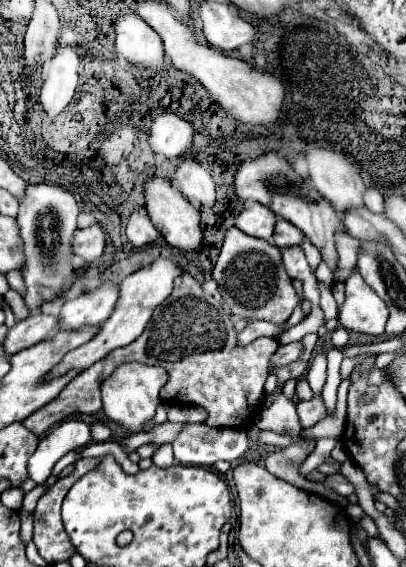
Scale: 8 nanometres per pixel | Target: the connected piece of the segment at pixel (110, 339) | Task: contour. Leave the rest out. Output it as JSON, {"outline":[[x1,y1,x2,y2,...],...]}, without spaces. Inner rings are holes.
{"outline":[[159,258,155,260,149,268,141,268,137,272,133,272,131,276,127,276,121,284,119,284,119,300,115,304,115,310,113,314,109,316,109,320,99,328,99,332,83,346,75,348,73,352,65,354,65,358,47,374,47,380,51,378,59,378,63,374,67,374,69,370,87,370,91,364,95,364,97,360,105,358,111,350,119,348,119,346,127,346,131,344,147,326,155,306,159,306,163,300,167,300,167,296,171,294,173,290,173,280,183,274,183,270,177,268,175,262,167,260,167,258]]}

